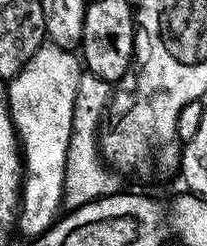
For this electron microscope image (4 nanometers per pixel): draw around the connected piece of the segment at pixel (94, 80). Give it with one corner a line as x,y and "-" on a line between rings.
83,71
76,90
72,138
69,139
68,161
65,163
62,204
67,211
74,211
90,201
121,191
121,175
106,164
101,157
100,149
100,122
110,100
110,88
112,86
109,81
91,72

